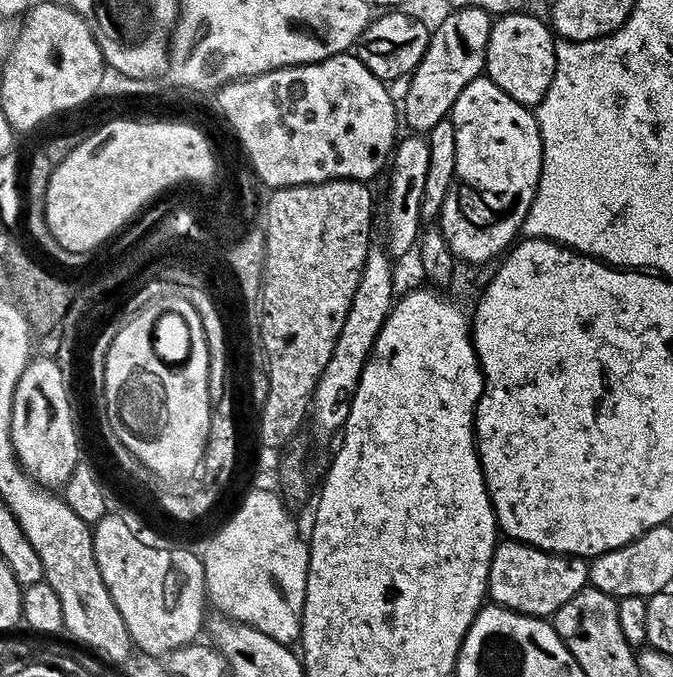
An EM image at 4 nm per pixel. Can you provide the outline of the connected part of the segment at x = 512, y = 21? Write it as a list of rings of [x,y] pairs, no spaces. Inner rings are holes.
[[[523,11],[501,16],[486,36],[486,76],[493,80],[514,102],[536,110],[546,98],[556,73],[557,37],[551,27],[536,16],[524,16]]]

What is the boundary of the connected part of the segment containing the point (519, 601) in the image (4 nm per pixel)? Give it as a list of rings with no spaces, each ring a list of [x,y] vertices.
[[[504,542],[499,545],[490,566],[488,594],[493,605],[509,608],[523,616],[552,618],[570,598],[583,592],[590,584],[590,568],[587,563],[554,556],[531,548],[529,544]]]

